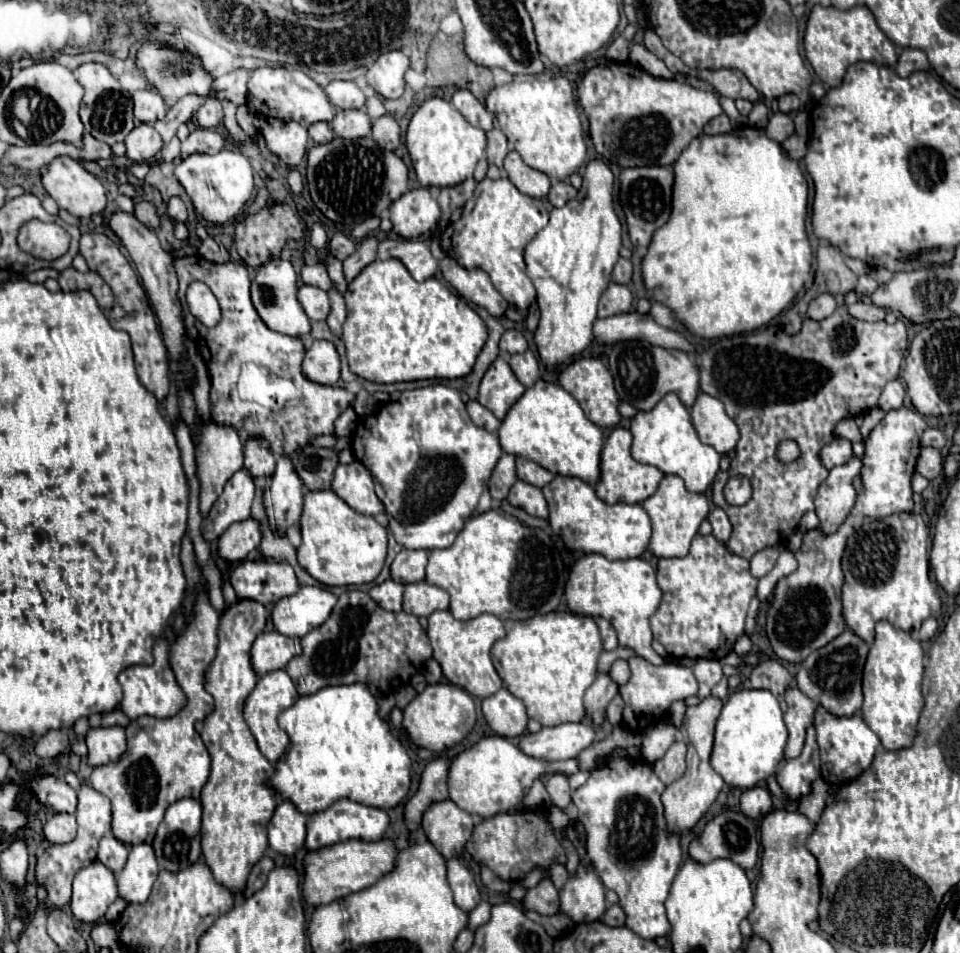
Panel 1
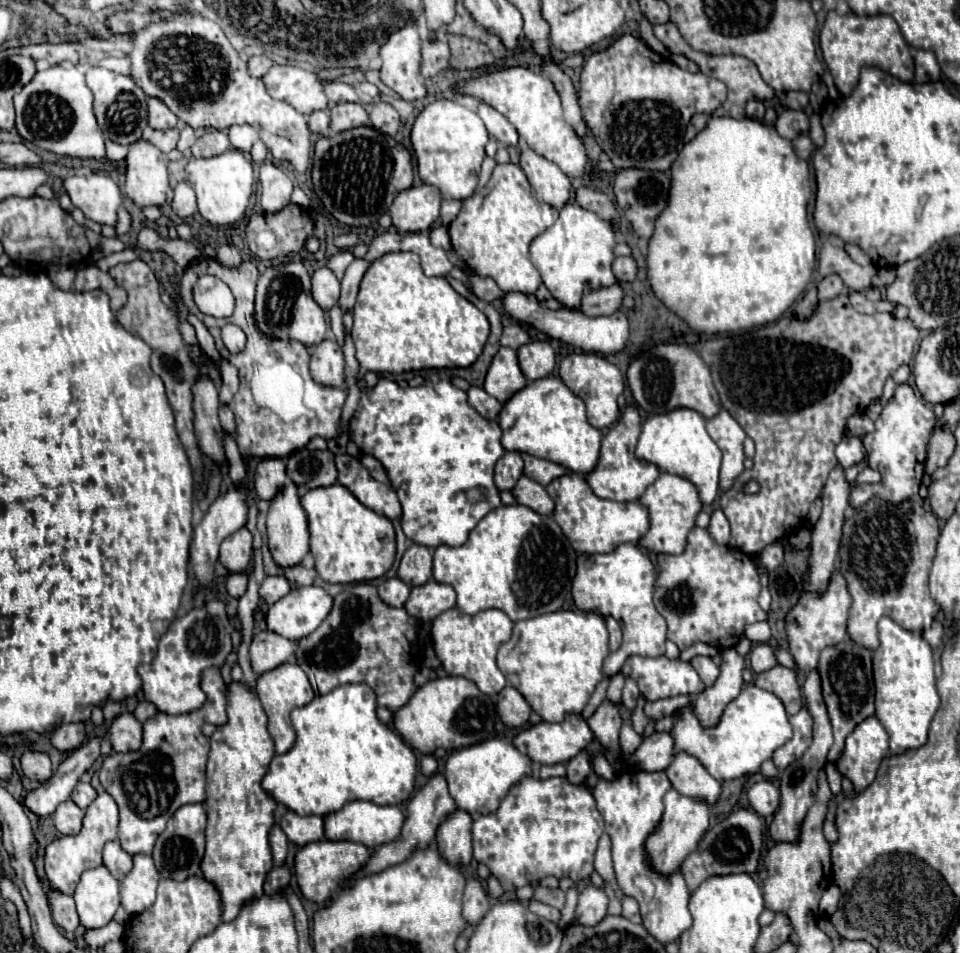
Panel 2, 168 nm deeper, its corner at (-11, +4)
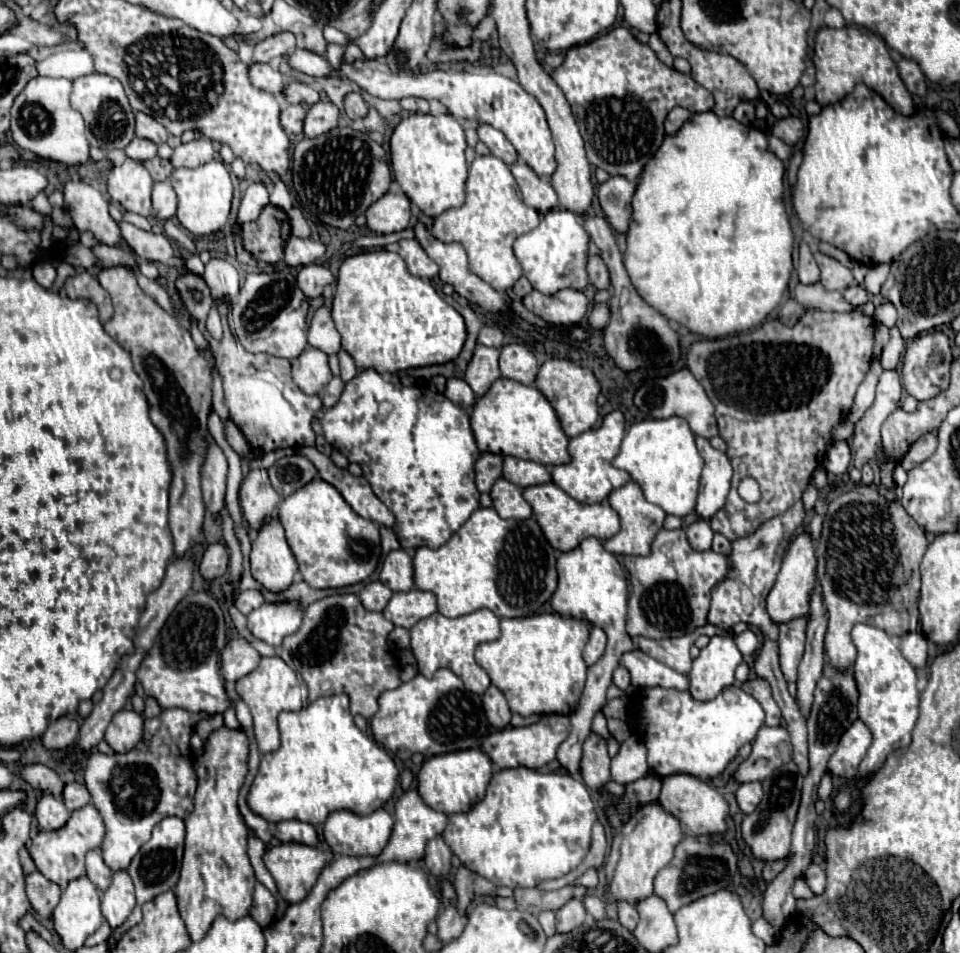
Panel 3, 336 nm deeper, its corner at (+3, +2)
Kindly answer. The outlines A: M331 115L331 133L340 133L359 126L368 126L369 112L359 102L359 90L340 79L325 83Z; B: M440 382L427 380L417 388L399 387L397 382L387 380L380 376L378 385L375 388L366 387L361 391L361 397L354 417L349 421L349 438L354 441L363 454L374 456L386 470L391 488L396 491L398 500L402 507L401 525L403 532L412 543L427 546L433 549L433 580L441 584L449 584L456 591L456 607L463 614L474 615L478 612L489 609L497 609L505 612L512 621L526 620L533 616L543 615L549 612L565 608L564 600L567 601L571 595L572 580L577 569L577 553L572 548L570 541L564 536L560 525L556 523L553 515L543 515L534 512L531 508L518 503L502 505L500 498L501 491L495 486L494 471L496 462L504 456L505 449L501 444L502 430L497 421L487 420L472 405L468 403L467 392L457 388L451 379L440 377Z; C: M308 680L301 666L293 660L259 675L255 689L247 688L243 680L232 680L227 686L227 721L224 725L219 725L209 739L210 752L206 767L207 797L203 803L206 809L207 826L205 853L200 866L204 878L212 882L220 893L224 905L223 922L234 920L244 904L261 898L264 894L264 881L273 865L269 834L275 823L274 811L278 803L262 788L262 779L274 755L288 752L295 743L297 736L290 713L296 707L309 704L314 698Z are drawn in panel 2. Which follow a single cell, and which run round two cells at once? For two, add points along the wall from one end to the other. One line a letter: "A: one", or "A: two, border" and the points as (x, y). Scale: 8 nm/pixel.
A: two, border (359, 102), (340, 101), (330, 106)
B: two, border (501, 505), (493, 508), (468, 533), (463, 543), (457, 546), (441, 544), (433, 549)
C: two, border (255, 689), (254, 691), (266, 716), (266, 728), (273, 741), (276, 753)

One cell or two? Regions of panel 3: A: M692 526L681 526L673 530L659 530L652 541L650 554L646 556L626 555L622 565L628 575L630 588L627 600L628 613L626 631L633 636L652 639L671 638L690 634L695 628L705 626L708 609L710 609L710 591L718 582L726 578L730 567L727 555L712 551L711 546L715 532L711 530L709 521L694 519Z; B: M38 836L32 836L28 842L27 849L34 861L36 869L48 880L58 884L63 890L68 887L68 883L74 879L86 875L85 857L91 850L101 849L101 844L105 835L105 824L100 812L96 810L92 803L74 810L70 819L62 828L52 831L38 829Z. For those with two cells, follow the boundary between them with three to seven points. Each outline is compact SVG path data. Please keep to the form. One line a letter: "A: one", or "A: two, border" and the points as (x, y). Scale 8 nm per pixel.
A: two, border (685, 528), (684, 532), (687, 541), (694, 550), (711, 549)
B: one

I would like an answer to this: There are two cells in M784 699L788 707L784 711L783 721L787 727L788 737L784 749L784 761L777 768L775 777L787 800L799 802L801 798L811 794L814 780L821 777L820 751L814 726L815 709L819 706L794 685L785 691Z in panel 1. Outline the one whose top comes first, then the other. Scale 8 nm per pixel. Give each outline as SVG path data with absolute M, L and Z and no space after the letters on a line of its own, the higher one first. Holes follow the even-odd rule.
M794 685L785 691L784 699L788 706L783 714L783 721L788 731L784 759L794 759L802 752L806 729L814 723L815 709L819 706Z
M814 723L806 729L800 756L784 759L777 768L775 777L787 800L799 802L801 798L811 794L814 780L821 777L820 751Z

